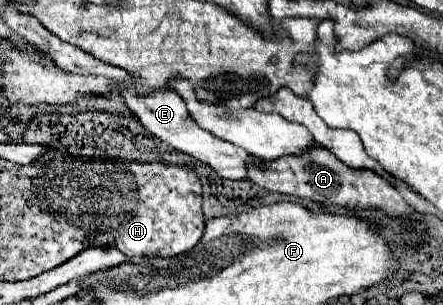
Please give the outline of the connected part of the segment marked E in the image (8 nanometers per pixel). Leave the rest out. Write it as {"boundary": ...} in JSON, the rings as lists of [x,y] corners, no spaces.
{"boundary":[[[126,87],[124,91],[120,91],[120,97],[124,99],[124,103],[128,105],[128,109],[138,117],[138,121],[144,125],[144,129],[148,133],[152,133],[154,137],[166,141],[176,151],[188,153],[194,159],[210,165],[218,173],[218,177],[222,177],[222,179],[232,179],[232,181],[248,179],[246,167],[250,163],[256,163],[256,165],[262,163],[258,157],[250,155],[242,147],[236,147],[236,145],[232,145],[228,141],[222,141],[222,139],[216,139],[212,133],[200,129],[196,125],[196,121],[190,117],[190,113],[188,113],[186,103],[182,101],[182,97],[176,91],[172,91],[172,89],[154,91],[152,95],[136,95],[132,87]]]}

